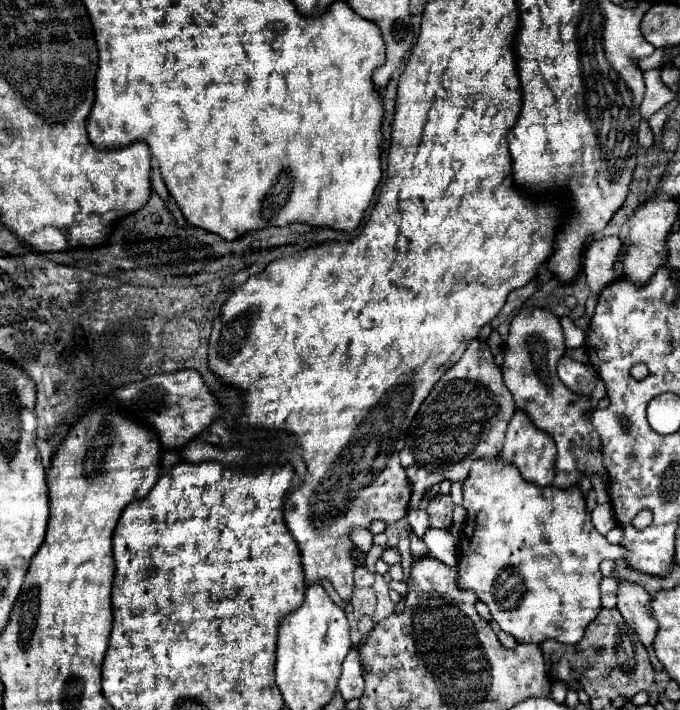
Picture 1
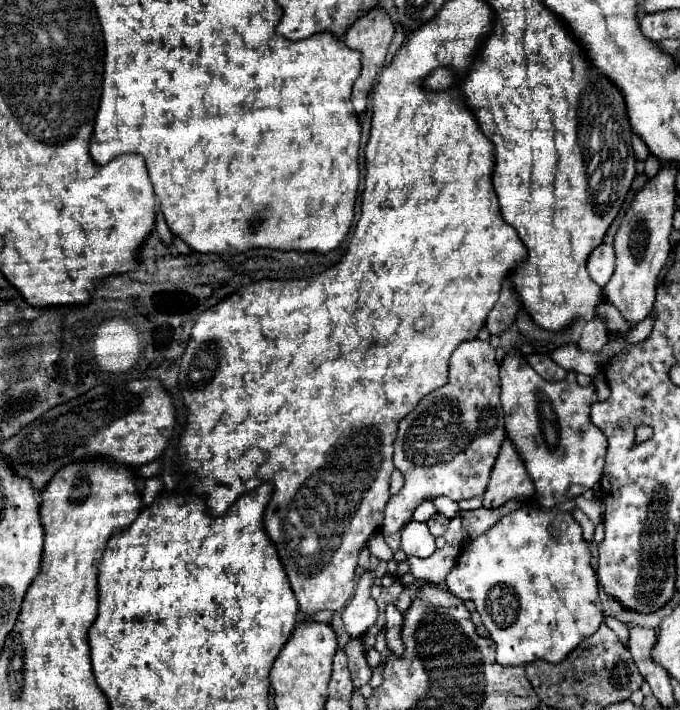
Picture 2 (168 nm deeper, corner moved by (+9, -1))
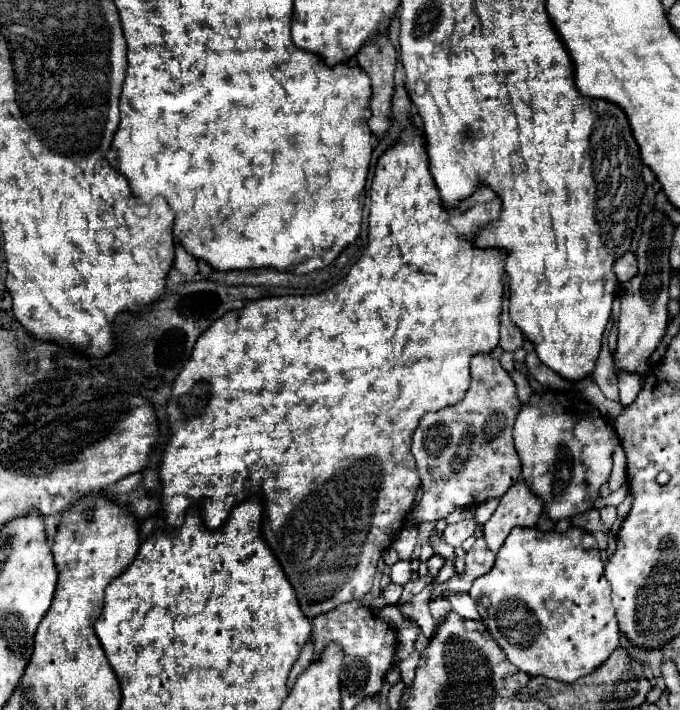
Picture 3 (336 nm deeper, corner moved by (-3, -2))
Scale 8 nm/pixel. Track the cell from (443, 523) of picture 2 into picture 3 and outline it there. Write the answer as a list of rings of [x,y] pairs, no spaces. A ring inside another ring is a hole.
[[[462,520],[458,524],[446,526],[446,542],[450,546],[462,546],[464,540],[474,536],[476,532],[476,520]]]

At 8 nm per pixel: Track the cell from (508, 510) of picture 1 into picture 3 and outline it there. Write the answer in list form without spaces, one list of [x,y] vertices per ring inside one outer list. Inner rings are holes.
[[[536,528],[512,530],[500,548],[500,554],[496,554],[494,568],[486,576],[476,578],[468,594],[472,598],[488,596],[492,600],[486,630],[504,650],[506,658],[530,676],[546,676],[572,684],[578,678],[592,674],[620,645],[616,612],[610,598],[610,582],[604,576],[598,544],[596,538],[582,528],[570,528],[564,534],[556,530],[544,534]]]

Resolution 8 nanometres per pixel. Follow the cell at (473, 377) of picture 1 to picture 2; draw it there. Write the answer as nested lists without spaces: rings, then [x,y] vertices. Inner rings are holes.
[[[472,339],[462,343],[450,357],[448,383],[428,393],[414,411],[410,411],[398,427],[398,435],[394,441],[394,465],[402,471],[406,483],[398,495],[392,495],[386,511],[384,511],[384,533],[394,533],[412,521],[414,509],[424,499],[434,499],[438,495],[446,495],[454,501],[472,499],[484,493],[490,477],[490,469],[496,461],[496,453],[500,449],[502,439],[506,437],[504,429],[504,413],[500,409],[500,387],[498,387],[498,363],[494,363],[494,349],[488,341]]]

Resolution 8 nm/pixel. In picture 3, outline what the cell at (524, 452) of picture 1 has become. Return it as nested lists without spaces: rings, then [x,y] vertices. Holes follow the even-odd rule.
[[[524,482],[510,486],[510,490],[500,498],[500,506],[492,518],[484,524],[482,532],[488,548],[496,554],[512,528],[536,526],[542,510],[544,508],[540,508],[540,502],[536,502],[536,496],[528,492],[528,486],[524,486]]]

